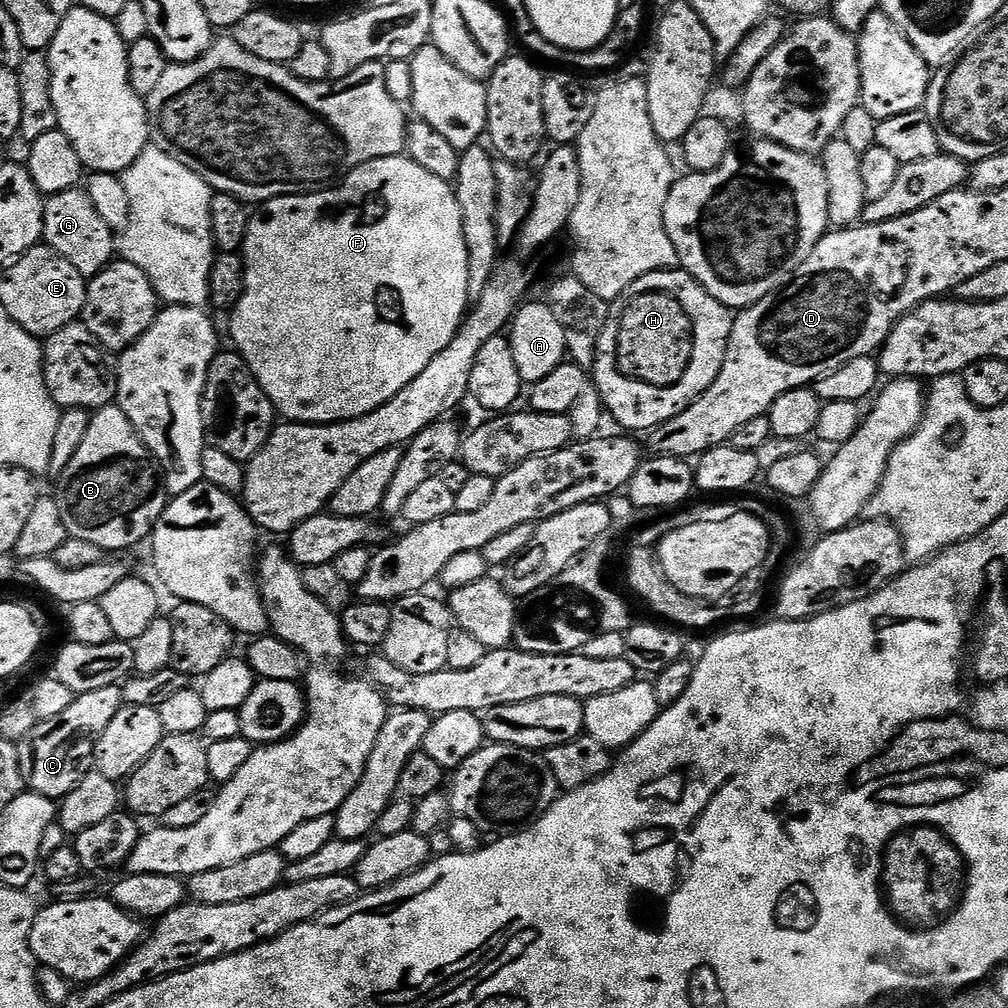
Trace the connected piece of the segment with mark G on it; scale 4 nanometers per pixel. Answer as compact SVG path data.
M80 186L62 190L45 199L42 240L47 247L66 258L66 262L70 262L70 266L74 266L74 270L78 270L78 274L85 278L98 275L106 265L113 263L114 253L118 248L110 226L102 222L98 210L94 210L94 202L90 202L87 191Z

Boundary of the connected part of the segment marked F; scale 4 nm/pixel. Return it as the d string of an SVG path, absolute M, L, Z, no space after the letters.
M407 155L387 156L366 162L349 172L339 182L319 192L305 192L298 196L279 196L263 201L260 213L248 222L248 233L244 239L242 259L244 261L244 293L230 313L232 340L235 351L247 362L254 378L270 398L272 407L285 421L297 424L340 424L378 410L402 386L414 382L430 358L456 337L456 331L464 323L470 308L468 298L468 255L466 238L462 226L462 210L458 206L453 185L424 170L418 162Z

